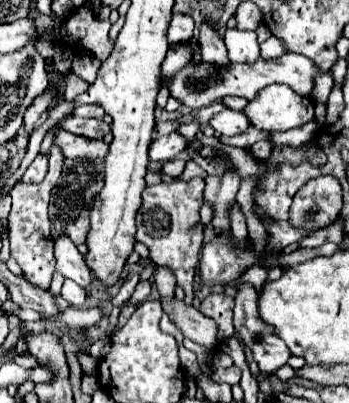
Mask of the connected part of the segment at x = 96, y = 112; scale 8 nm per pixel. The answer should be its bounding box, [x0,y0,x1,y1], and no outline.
[73,105,105,119]

